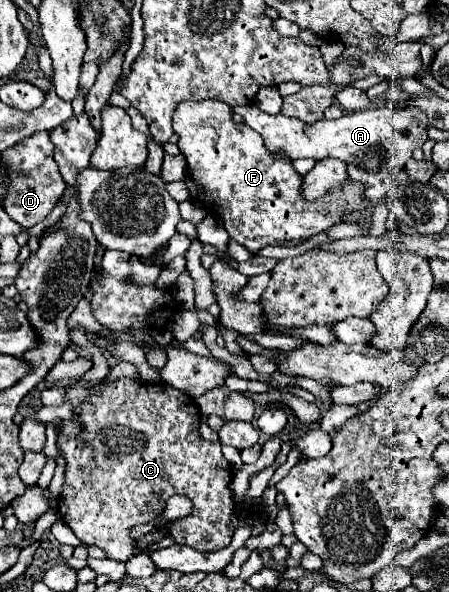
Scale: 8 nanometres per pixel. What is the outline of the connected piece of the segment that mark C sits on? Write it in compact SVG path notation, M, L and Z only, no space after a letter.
M117 379L115 383L111 383L107 389L103 389L99 395L91 395L89 397L89 391L91 387L81 387L81 385L69 385L69 391L67 391L67 399L77 403L77 413L79 413L79 419L83 421L85 425L85 439L75 439L75 437L63 437L57 441L59 449L63 451L65 459L67 459L67 469L65 469L65 485L63 485L63 491L61 491L61 499L59 499L59 515L61 519L73 529L73 533L83 541L83 543L91 543L91 545L97 545L101 547L109 559L113 561L129 561L133 557L133 551L135 551L135 539L131 537L131 529L135 525L143 525L143 523L151 523L155 519L159 519L163 515L163 509L165 509L165 503L171 495L185 495L191 499L193 503L193 513L179 519L177 523L171 523L171 531L167 531L167 535L177 543L177 545L189 545L197 551L219 551L223 547L227 547L231 541L233 541L233 529L229 527L231 519L237 515L237 501L233 501L233 493L229 489L229 483L233 479L233 465L223 457L221 453L221 443L219 441L205 441L199 433L199 423L201 423L201 413L199 413L199 407L197 403L193 401L193 397L185 395L183 391L167 385L167 383L143 383L143 381L137 381L137 379Z

